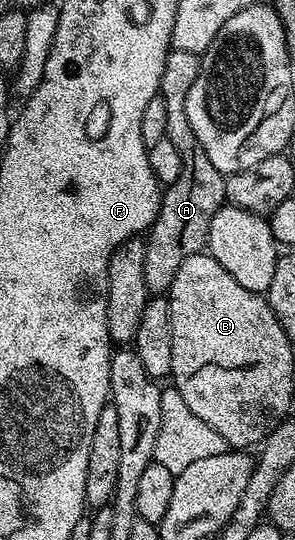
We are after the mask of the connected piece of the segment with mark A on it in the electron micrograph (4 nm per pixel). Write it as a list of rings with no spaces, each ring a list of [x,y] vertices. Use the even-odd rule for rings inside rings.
[[[176,76],[176,88],[168,88],[160,93],[167,115],[165,139],[176,146],[182,165],[180,178],[169,181],[163,191],[158,216],[150,225],[144,240],[144,282],[152,294],[169,293],[172,278],[176,278],[176,270],[184,266],[184,258],[199,255],[207,247],[206,239],[212,218],[216,210],[226,204],[226,176],[216,170],[216,166],[212,166],[208,154],[204,154],[204,146],[200,146],[192,130],[192,122],[188,122],[188,90],[192,90],[192,78],[197,77]]]

